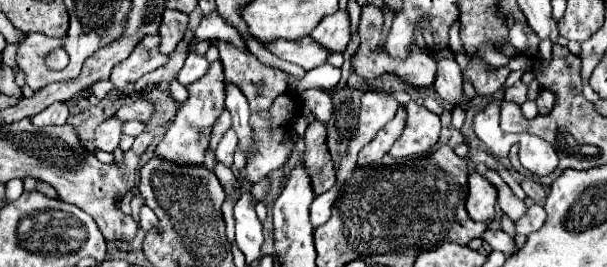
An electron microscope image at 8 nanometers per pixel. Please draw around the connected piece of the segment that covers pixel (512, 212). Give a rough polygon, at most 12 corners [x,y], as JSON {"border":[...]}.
{"border":[[467,164],[487,178],[499,192],[501,210],[515,222],[527,206],[503,178],[485,164]]}

